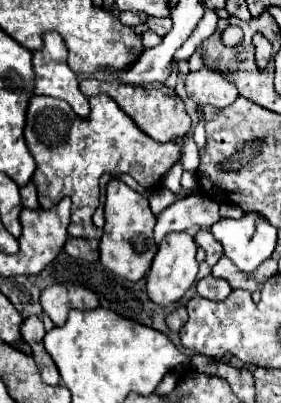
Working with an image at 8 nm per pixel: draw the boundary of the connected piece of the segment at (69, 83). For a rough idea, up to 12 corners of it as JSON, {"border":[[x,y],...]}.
{"border":[[58,33],[34,51],[34,95],[58,97],[80,117],[88,99]]}

